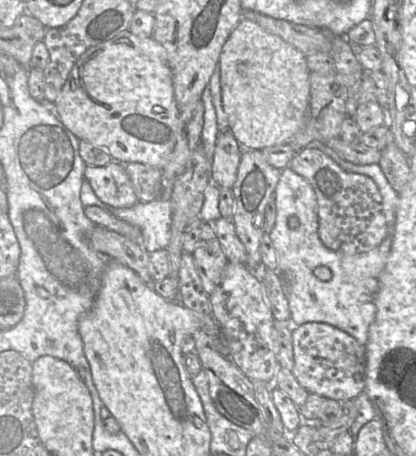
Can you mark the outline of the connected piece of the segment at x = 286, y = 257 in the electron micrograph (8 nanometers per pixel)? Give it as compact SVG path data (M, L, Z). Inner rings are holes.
M315 141L309 147L318 148L345 171L363 174L376 183L382 196L387 236L371 251L356 255L345 255L327 248L318 235L317 199L313 188L302 176L286 167L280 171L280 178L273 193L277 215L269 236L276 252L275 271L284 279L290 310L289 320L293 325L307 322L327 323L348 333L364 346L369 326L376 314L375 296L379 290L377 277L386 264L392 245L399 194L392 188L378 163L353 164L342 158L325 142ZM290 216L298 219L296 228L289 227ZM318 266L325 266L331 270L330 280L321 281L314 275L313 270Z

